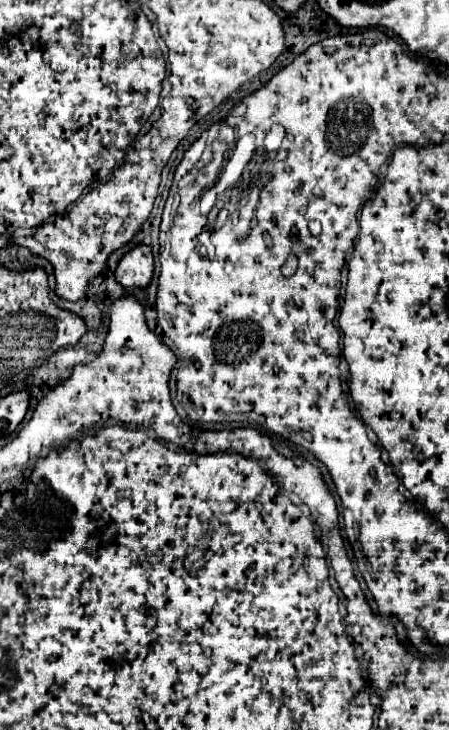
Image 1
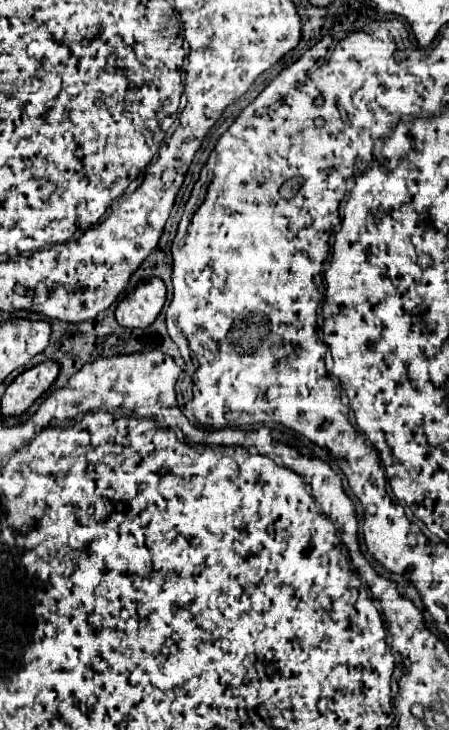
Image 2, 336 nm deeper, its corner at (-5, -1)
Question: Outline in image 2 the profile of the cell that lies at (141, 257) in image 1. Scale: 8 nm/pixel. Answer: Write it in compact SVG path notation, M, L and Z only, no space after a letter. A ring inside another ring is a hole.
M160 278L140 282L116 308L116 320L124 328L148 328L166 302L166 286Z

